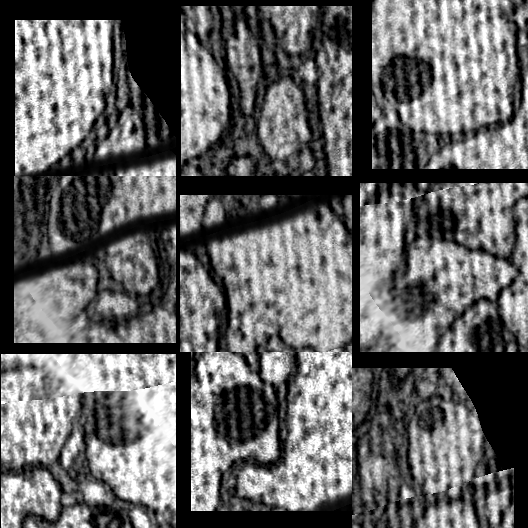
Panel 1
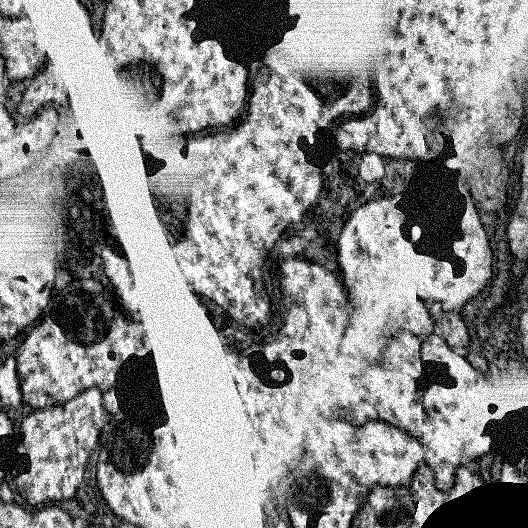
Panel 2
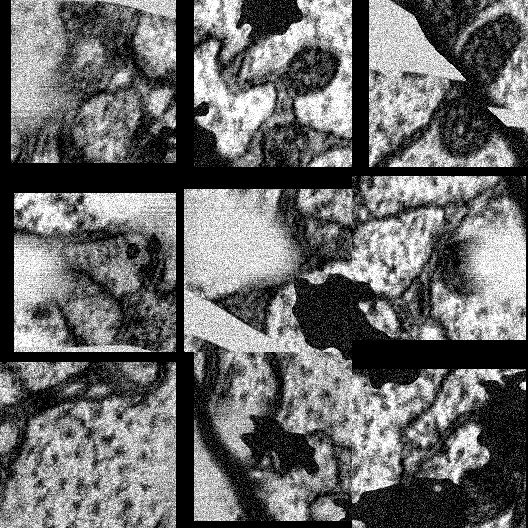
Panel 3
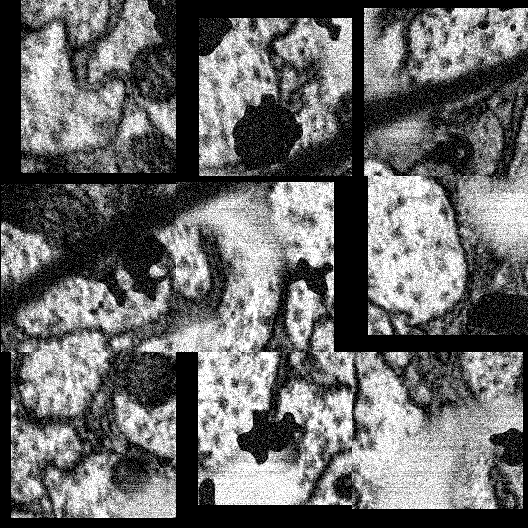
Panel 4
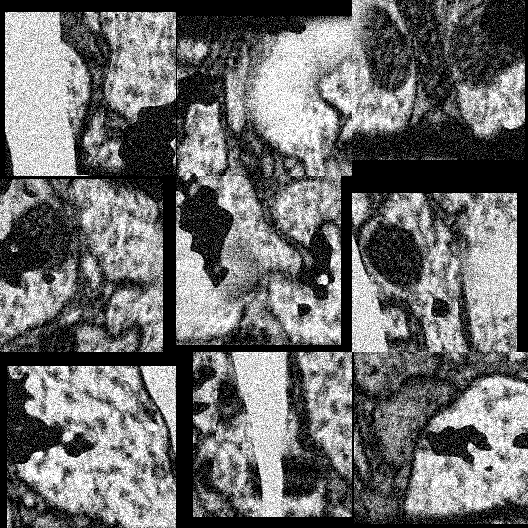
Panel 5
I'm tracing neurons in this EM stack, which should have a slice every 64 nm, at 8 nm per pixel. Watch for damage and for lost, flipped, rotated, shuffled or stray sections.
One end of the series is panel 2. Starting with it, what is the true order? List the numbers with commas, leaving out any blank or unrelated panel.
2, 4, 5, 1, 3

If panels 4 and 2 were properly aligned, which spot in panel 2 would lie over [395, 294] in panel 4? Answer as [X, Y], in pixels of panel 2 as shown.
[432, 285]

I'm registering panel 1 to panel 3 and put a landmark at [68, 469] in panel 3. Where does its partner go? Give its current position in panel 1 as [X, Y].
[347, 395]

